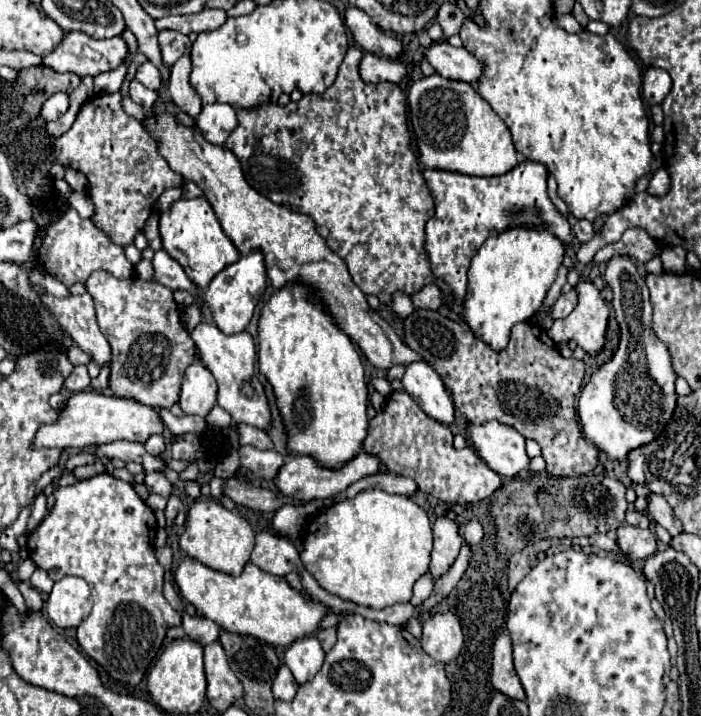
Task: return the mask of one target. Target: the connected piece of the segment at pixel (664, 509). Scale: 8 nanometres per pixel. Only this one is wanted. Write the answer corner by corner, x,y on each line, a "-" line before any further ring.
650,493
646,511
648,511
650,519
654,519
662,527
666,527
670,535
678,535
682,531
682,523
676,519
676,515
672,515
672,509
668,507
668,503
666,503
666,499
662,495

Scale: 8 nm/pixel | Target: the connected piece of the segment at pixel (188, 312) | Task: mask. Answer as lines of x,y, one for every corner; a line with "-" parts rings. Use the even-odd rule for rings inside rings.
190,305
190,307
184,309
184,313
182,313
182,323
184,323
184,327
196,327
200,321
202,321
202,311
200,311
200,307

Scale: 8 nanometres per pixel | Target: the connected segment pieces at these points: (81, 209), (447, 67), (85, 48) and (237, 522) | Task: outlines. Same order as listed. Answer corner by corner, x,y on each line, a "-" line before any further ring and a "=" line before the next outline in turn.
74,193
68,201
82,217
92,217
94,215
94,203
92,203
88,193
=
450,43
432,45
426,49
428,63
446,79
456,79
474,85
484,71
484,63
476,59
466,47
452,47
=
70,31
52,53
42,57
42,63
60,73
70,71
70,73
76,73
78,77
86,77
86,75
96,77
104,71
112,71
118,65
122,65
126,57
128,57
128,45
120,35
110,37
110,39
94,39
82,31
=
198,499
188,511
186,529
180,535
180,547
188,557
200,561
210,569
228,575
240,575
244,565
250,561
250,553
254,547
254,531
244,517
224,509
214,499

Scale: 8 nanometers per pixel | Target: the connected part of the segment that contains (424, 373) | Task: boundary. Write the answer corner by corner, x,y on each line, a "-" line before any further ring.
410,363
406,367
402,383
408,395
412,395
412,399
428,417
442,425
454,423
454,401
448,395
440,375
428,363

